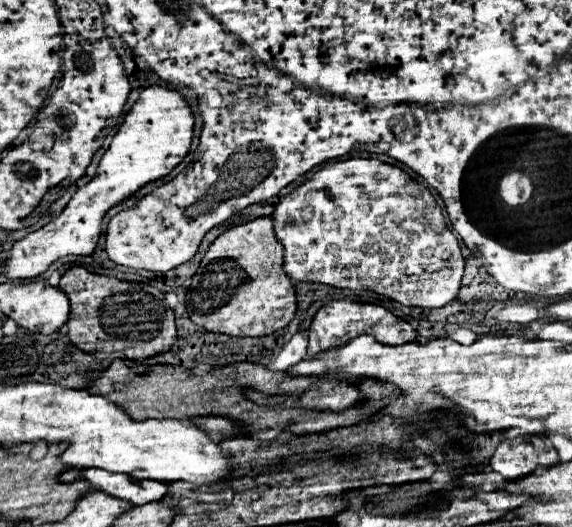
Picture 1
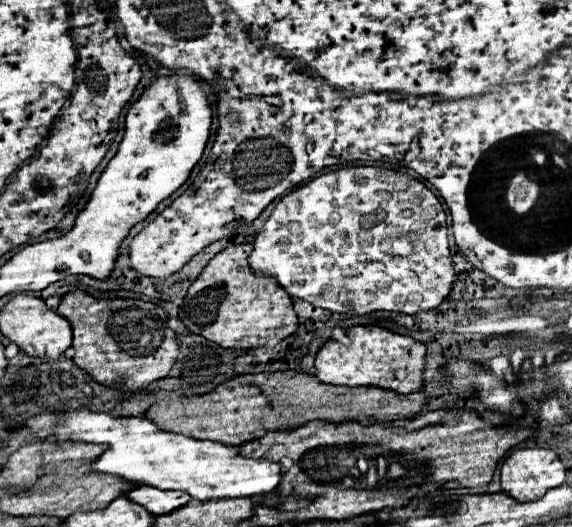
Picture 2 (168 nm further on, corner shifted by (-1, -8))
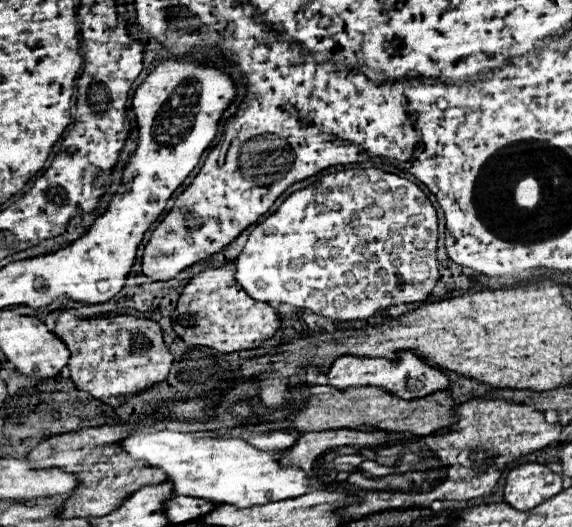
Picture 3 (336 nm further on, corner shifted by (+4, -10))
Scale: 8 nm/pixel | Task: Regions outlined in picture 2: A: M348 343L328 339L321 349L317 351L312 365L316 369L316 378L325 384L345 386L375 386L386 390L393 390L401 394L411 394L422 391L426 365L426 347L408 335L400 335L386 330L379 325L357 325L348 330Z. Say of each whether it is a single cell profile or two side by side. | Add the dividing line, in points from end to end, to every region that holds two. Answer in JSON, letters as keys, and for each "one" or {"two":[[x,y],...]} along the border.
{"A":"one"}

